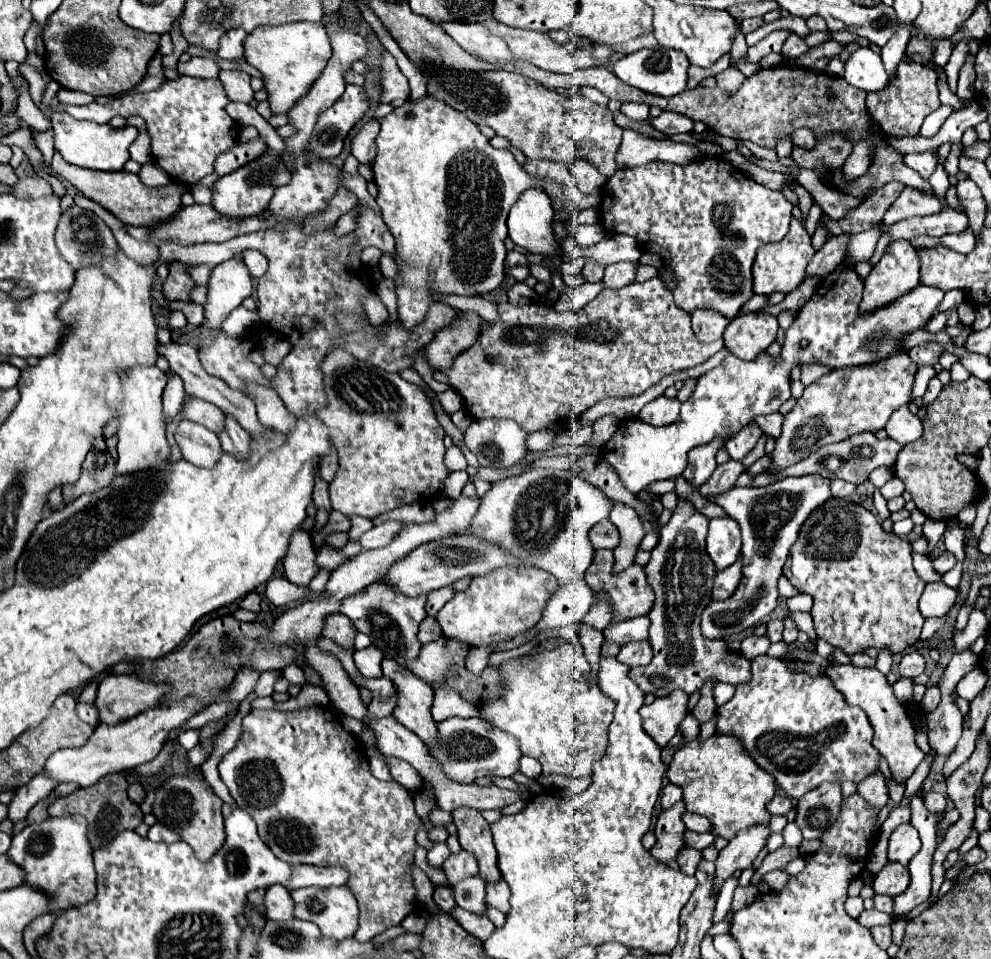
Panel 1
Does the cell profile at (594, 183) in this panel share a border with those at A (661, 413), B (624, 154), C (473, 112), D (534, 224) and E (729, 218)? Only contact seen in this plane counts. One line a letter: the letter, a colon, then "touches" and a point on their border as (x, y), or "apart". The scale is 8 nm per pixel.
A: apart
B: apart
C: touches (591, 163)
D: apart
E: touches (604, 185)

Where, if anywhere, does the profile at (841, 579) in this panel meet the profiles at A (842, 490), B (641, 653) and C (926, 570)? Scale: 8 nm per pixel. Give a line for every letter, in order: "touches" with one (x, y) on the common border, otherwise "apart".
A: touches (840, 498)
B: apart
C: touches (914, 569)

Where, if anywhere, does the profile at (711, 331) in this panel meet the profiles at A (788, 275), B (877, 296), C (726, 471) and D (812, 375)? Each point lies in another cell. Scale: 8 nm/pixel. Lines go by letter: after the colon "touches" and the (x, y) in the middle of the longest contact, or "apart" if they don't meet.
A: apart
B: apart
C: apart
D: apart

